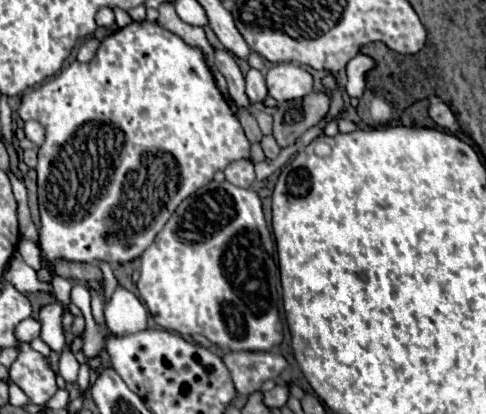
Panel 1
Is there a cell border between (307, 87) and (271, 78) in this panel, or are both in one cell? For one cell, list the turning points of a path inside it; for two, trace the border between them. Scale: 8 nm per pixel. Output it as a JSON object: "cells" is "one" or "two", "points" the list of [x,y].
{"cells":"one","points":[[290,77]]}

